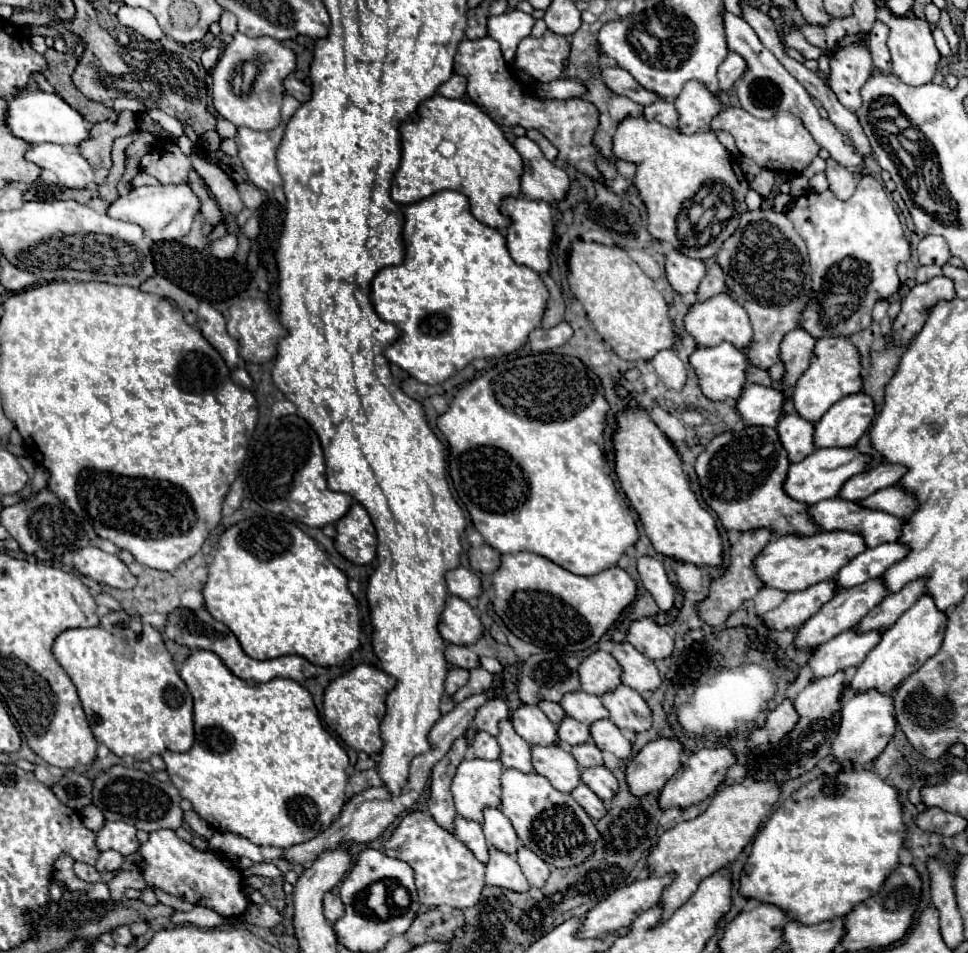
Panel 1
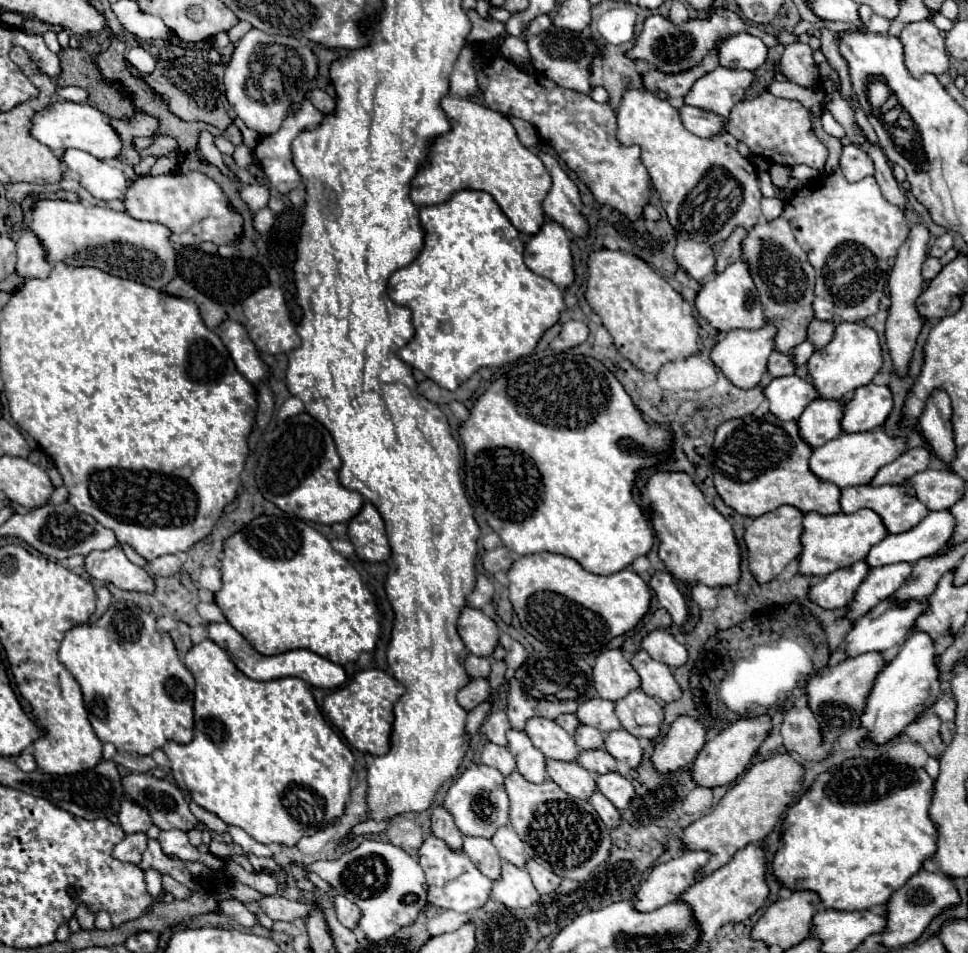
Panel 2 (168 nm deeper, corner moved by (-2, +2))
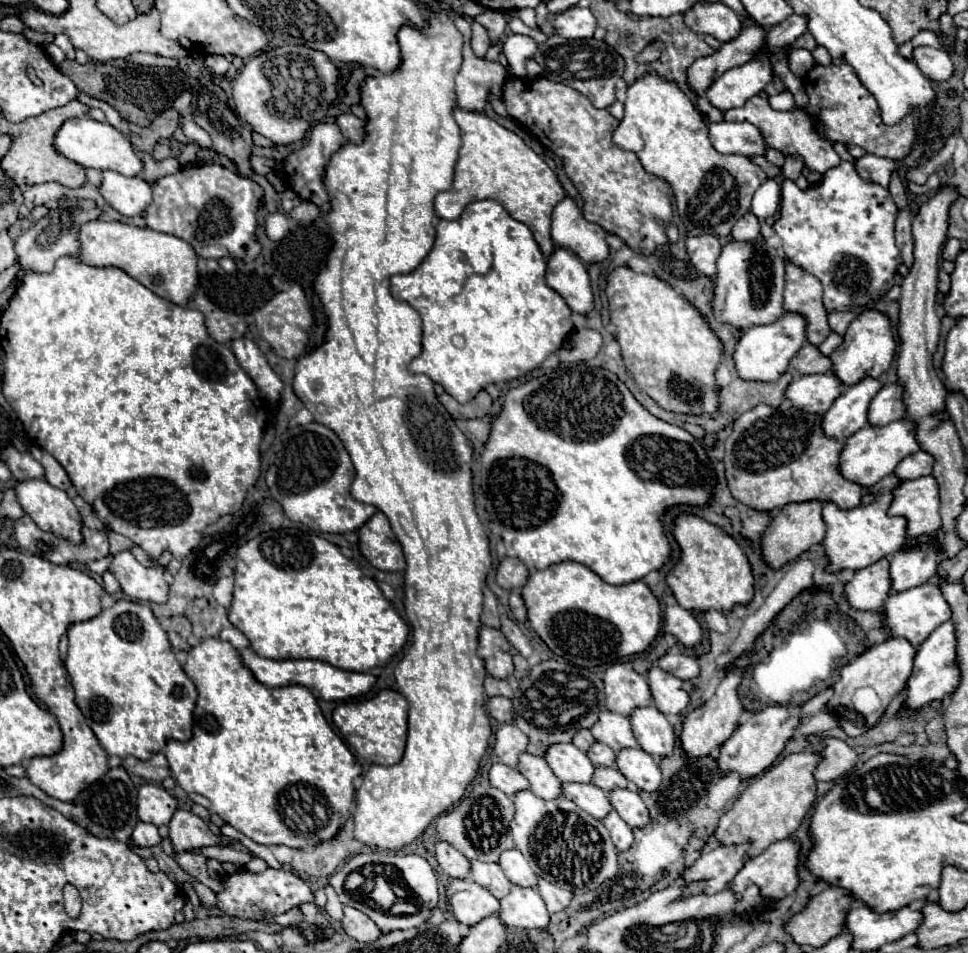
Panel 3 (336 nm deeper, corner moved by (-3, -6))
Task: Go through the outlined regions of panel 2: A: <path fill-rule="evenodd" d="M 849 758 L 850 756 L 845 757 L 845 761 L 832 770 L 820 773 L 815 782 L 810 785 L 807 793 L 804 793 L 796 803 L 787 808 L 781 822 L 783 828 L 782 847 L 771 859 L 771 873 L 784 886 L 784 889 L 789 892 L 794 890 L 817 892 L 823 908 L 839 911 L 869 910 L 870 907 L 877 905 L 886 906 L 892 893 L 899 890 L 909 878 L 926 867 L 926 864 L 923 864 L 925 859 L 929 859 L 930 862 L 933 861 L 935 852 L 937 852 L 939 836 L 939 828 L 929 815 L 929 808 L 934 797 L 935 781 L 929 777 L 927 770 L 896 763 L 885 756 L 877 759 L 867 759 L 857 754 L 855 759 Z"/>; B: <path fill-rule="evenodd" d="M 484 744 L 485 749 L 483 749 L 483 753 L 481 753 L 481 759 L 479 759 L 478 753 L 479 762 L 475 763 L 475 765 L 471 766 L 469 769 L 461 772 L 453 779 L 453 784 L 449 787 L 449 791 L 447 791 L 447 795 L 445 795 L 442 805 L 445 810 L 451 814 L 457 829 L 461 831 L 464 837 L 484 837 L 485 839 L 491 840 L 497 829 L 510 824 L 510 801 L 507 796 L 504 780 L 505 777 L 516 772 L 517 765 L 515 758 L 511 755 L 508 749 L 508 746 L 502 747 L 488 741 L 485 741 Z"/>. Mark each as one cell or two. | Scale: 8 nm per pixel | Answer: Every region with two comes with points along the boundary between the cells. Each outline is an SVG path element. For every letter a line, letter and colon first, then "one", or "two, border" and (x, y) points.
A: one
B: two, border (478, 762), (492, 766), (504, 777)

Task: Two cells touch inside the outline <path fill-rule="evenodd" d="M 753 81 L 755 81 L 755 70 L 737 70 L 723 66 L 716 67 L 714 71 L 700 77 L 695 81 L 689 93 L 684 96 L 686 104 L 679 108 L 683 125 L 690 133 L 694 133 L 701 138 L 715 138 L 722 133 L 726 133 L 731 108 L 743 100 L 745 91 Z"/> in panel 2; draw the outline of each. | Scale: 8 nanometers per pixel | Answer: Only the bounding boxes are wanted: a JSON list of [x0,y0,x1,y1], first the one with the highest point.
[[685,66,755,117],[679,104,728,138]]

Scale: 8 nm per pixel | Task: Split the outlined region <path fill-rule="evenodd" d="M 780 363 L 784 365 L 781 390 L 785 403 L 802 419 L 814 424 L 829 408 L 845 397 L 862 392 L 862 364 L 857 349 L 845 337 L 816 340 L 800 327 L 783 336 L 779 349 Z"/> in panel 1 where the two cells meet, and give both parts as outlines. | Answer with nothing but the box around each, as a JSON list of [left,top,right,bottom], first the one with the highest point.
[[779,326,816,404],[790,337,862,424]]

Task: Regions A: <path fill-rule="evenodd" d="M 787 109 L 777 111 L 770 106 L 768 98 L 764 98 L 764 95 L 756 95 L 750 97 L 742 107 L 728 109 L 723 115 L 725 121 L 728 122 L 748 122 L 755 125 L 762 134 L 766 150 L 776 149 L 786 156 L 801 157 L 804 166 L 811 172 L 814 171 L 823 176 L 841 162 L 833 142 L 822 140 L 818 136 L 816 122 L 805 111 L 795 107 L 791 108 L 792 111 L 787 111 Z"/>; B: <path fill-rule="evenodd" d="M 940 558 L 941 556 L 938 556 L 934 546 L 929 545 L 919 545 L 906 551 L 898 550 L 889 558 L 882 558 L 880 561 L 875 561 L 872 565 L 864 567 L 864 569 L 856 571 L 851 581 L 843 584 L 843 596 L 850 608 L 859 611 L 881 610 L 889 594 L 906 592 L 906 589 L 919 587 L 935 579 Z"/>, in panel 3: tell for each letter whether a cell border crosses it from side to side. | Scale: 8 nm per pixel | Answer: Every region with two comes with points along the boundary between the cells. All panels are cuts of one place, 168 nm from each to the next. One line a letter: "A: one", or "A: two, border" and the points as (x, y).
A: one
B: two, border (889, 558), (888, 574), (889, 590), (891, 593)

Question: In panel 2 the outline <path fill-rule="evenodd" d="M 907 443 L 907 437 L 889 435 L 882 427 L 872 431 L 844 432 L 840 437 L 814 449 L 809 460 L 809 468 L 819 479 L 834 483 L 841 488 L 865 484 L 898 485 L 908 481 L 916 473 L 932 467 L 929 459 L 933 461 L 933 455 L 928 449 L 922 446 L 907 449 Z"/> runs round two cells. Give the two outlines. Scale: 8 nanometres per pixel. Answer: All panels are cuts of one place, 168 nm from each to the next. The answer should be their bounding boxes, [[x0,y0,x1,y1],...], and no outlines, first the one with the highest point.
[[809,427,908,488],[870,447,933,486]]

